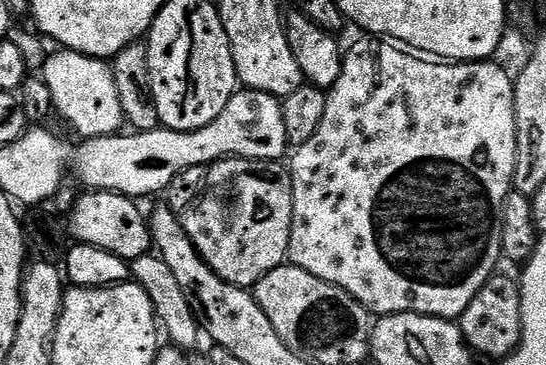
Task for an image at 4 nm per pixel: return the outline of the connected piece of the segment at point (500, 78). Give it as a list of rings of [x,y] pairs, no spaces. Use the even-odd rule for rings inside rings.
[[[379,37],[359,38],[363,39],[357,40],[351,48],[346,48],[341,77],[337,77],[337,85],[333,85],[327,92],[325,117],[321,117],[317,133],[313,133],[313,137],[309,137],[305,145],[294,148],[290,156],[293,221],[287,258],[290,266],[305,269],[305,273],[313,273],[313,277],[321,277],[321,281],[340,287],[376,316],[399,315],[411,311],[415,315],[432,315],[434,319],[458,320],[465,313],[465,309],[469,309],[469,301],[473,301],[473,297],[477,297],[479,290],[496,274],[495,266],[501,263],[499,228],[503,204],[513,190],[517,153],[515,85],[512,72],[507,72],[496,61],[428,61],[391,41],[384,41]]]

